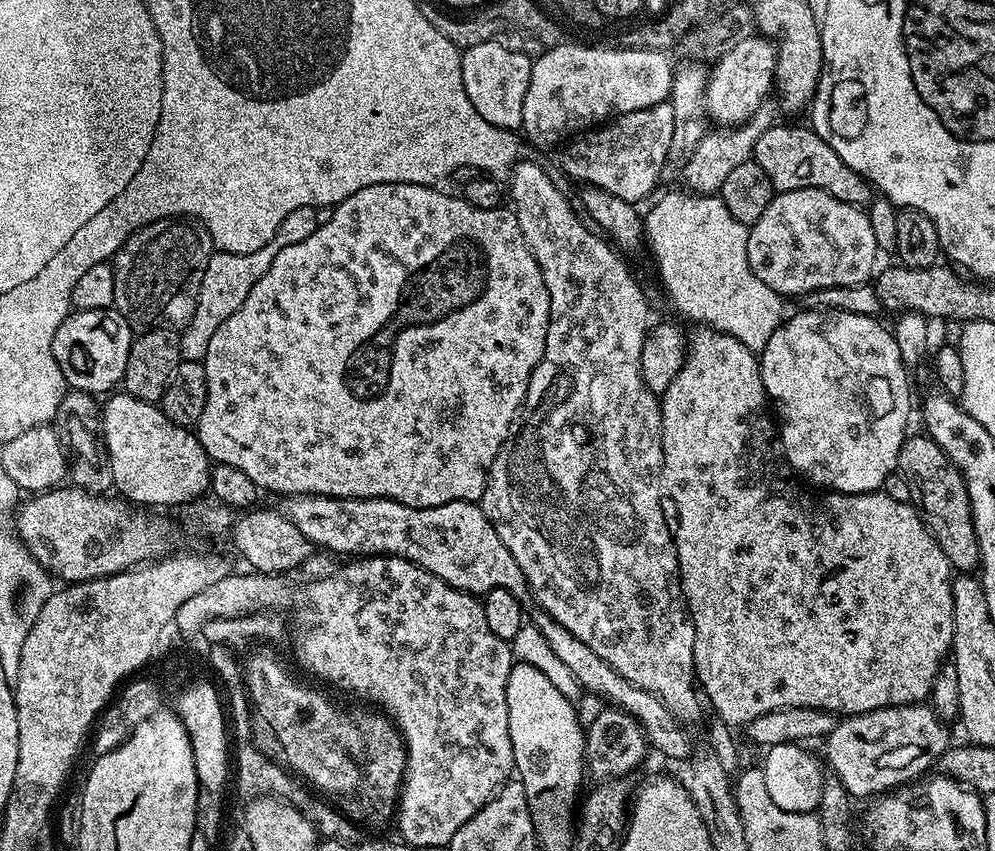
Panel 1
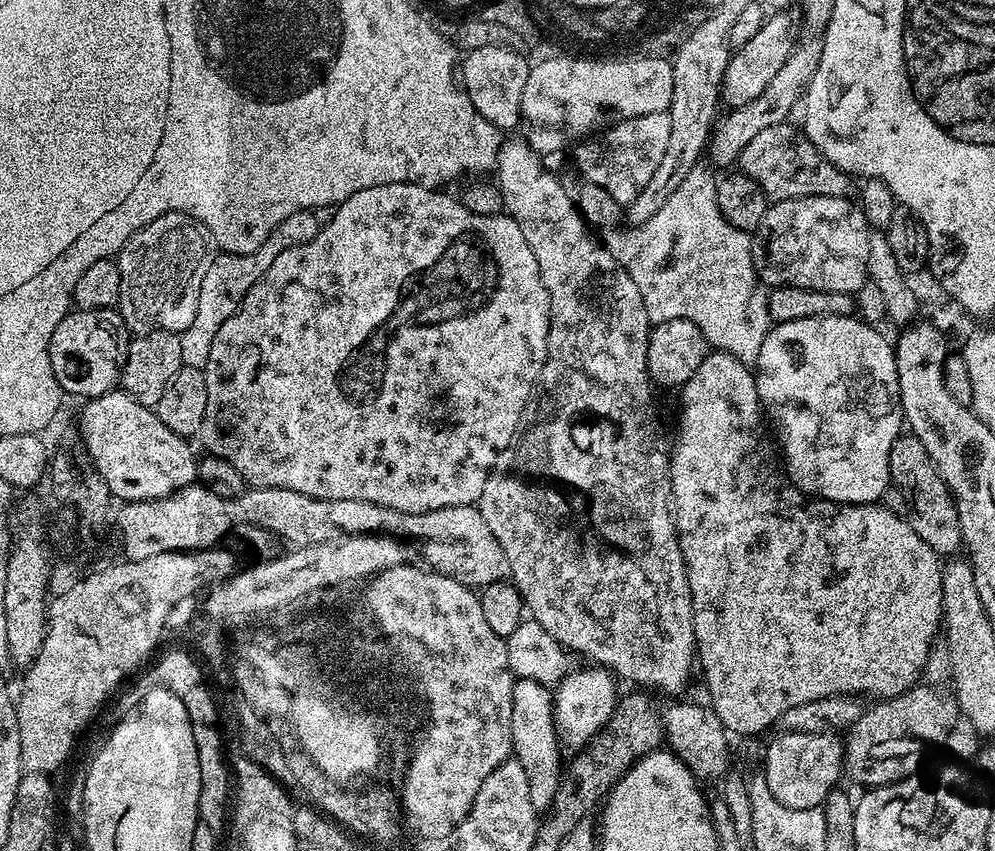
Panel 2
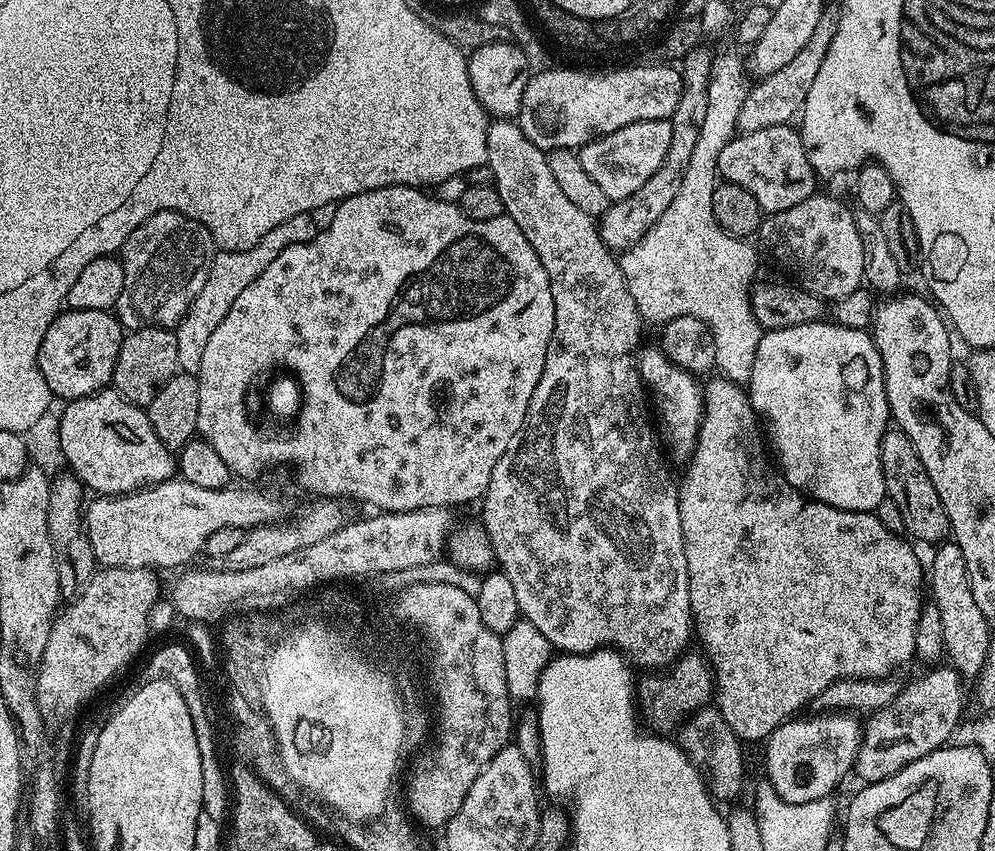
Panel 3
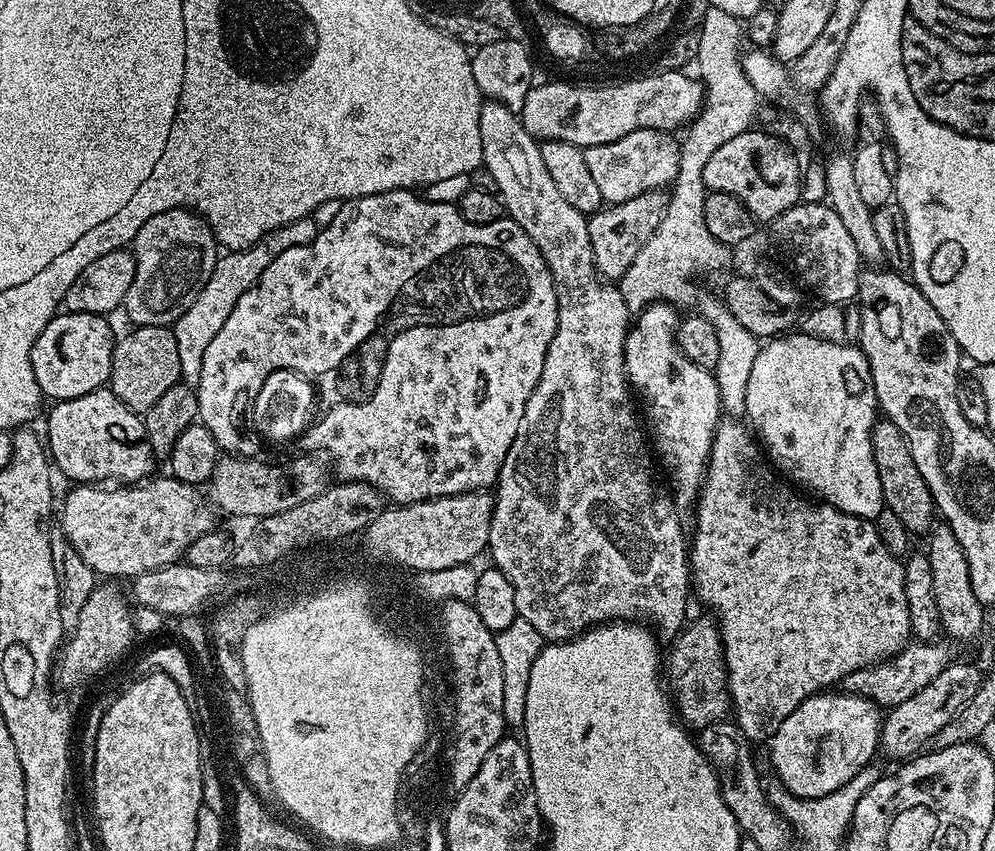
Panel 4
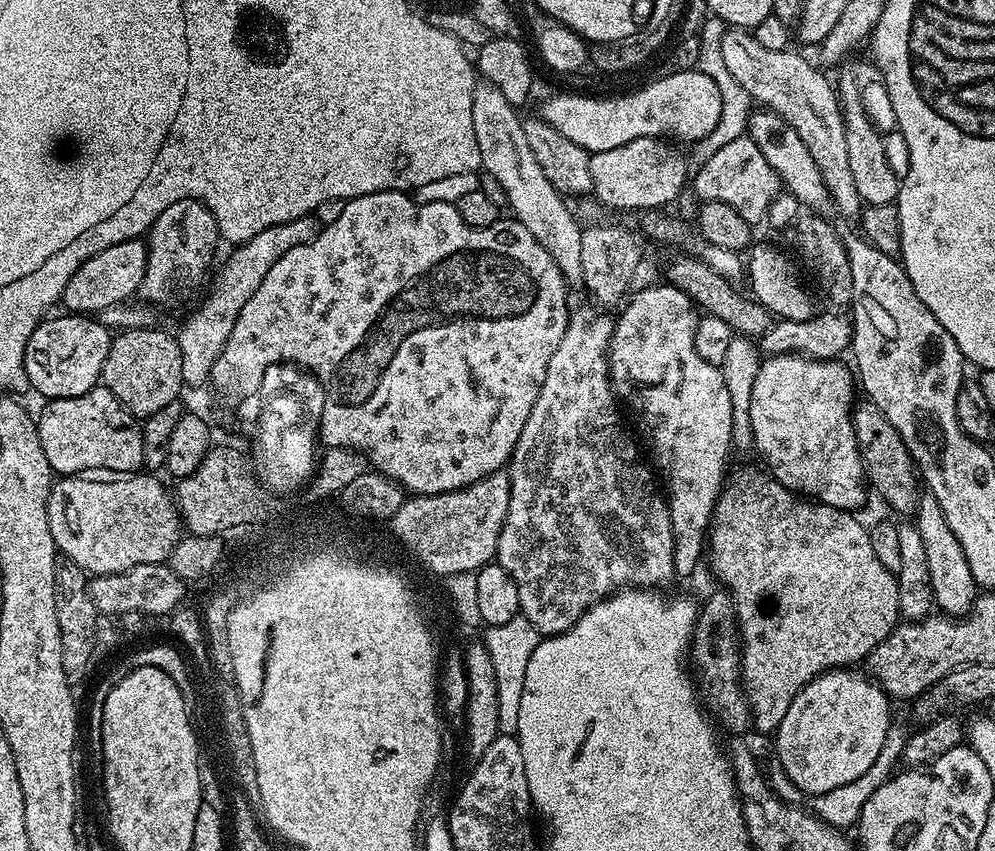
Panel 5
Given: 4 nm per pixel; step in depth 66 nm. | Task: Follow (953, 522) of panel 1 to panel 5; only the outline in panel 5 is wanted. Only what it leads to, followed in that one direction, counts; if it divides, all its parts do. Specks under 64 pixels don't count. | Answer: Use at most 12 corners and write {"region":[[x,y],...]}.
{"region":[[871,402],[852,429],[864,474],[904,518],[922,495],[902,434]]}

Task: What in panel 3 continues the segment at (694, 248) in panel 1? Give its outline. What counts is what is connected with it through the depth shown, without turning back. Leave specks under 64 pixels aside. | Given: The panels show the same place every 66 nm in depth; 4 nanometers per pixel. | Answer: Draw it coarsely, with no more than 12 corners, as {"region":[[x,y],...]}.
{"region":[[716,52],[706,118],[666,214],[618,259],[641,321],[706,322],[747,385],[756,256],[714,218],[746,64]]}

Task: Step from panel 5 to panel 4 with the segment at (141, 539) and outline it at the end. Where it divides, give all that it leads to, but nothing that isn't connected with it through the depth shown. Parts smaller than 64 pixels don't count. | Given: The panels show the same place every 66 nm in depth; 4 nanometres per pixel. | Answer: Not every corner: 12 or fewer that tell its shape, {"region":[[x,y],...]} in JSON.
{"region":[[171,474],[76,486],[64,537],[100,578],[185,559],[214,512]]}

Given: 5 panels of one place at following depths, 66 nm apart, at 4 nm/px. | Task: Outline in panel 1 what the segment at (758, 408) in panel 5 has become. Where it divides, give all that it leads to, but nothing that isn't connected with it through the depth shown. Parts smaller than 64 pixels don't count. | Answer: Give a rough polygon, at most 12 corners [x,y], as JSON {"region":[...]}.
{"region":[[800,310],[759,353],[783,459],[879,492],[912,388],[874,316]]}

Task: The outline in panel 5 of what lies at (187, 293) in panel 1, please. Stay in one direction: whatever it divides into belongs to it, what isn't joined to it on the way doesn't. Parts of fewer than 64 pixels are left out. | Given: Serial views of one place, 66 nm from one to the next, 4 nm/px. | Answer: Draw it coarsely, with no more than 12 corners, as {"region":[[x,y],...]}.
{"region":[[197,200],[166,206],[146,233],[139,299],[178,303],[220,239]]}

